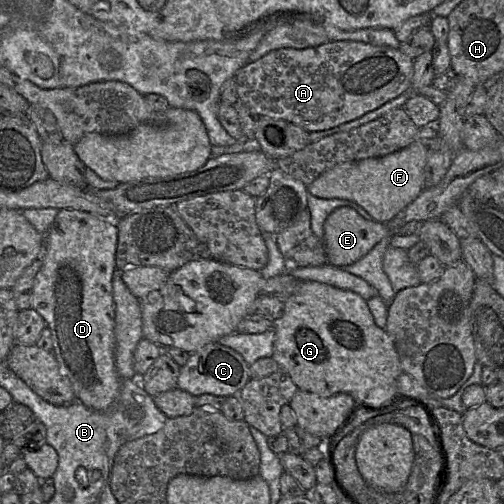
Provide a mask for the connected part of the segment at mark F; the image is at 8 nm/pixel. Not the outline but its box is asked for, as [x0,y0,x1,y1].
[307,141,429,223]

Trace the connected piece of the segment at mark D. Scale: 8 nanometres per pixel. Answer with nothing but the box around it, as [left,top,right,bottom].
[31,209,123,410]

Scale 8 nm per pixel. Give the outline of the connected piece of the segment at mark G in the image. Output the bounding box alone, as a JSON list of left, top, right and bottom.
[273,281,403,409]

